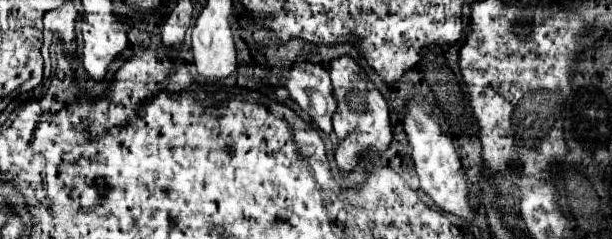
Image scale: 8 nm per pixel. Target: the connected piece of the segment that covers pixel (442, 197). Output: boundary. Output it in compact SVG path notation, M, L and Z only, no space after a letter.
M413 100L407 102L407 110L405 110L405 118L403 118L403 126L405 126L405 134L407 140L413 148L413 162L421 180L421 188L433 198L433 202L447 212L453 212L461 218L465 218L467 222L473 220L473 208L467 202L467 184L465 184L465 176L461 174L461 162L459 156L453 148L453 142L449 136L443 134L441 126L437 120L433 120L419 104L415 104Z

